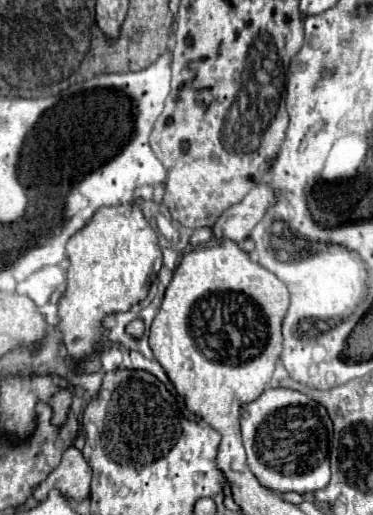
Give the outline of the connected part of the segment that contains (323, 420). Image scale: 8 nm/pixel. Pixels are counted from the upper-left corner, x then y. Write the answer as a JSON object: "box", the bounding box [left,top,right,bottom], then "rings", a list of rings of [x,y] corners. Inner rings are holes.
{"box":[240,387,332,495],"rings":[[[270,387],[258,399],[242,405],[240,425],[248,467],[266,489],[274,493],[296,491],[306,495],[330,483],[328,435],[332,431],[332,421],[326,409],[308,395],[286,387]]]}

